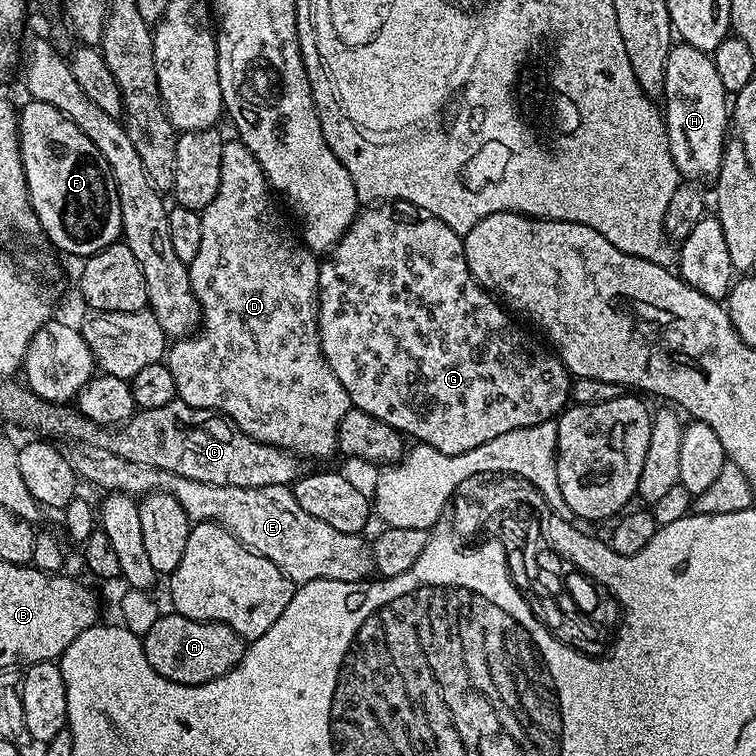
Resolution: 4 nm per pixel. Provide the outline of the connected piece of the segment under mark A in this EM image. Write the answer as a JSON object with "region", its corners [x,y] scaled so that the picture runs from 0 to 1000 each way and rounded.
{"region":[[[213,812],[209,823],[204,823],[204,828],[198,828],[196,837],[188,843],[193,876],[198,876],[214,897],[237,905],[271,905],[283,897],[294,897],[294,892],[303,889],[323,869],[325,848],[304,828],[282,820],[253,820],[237,812],[226,813]]]}

